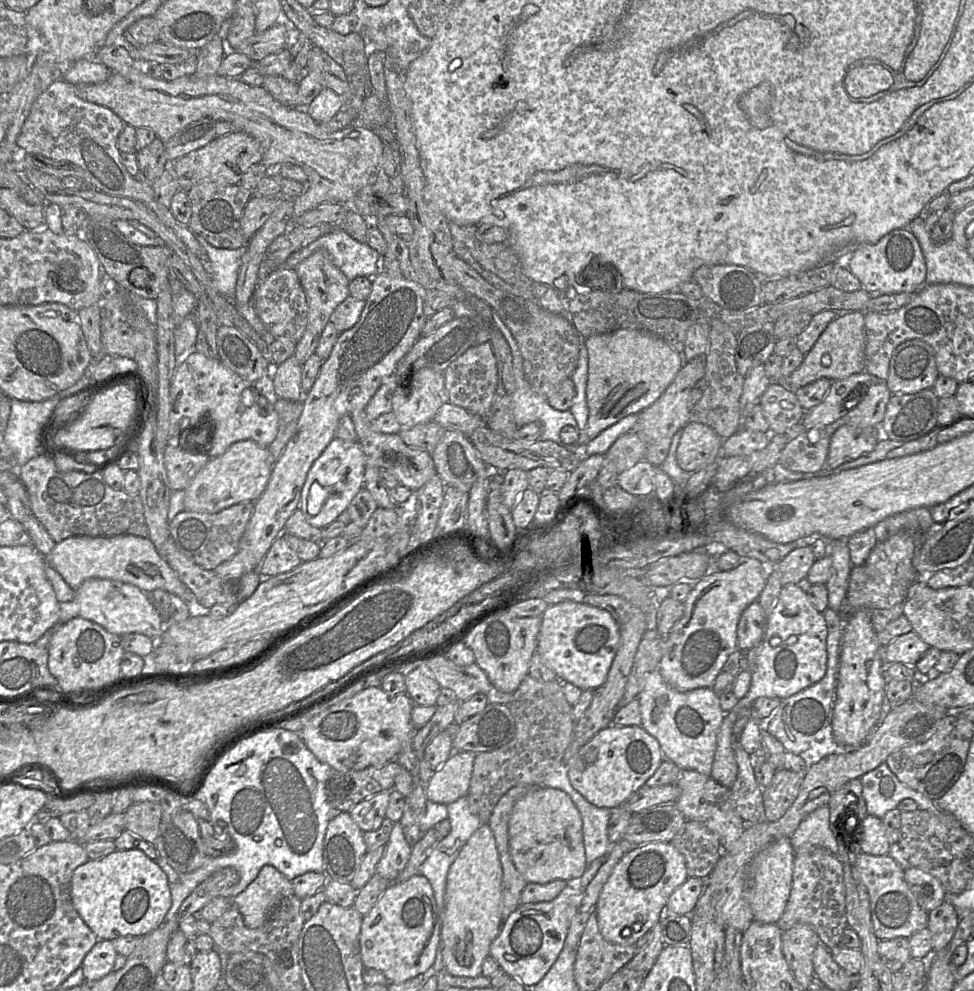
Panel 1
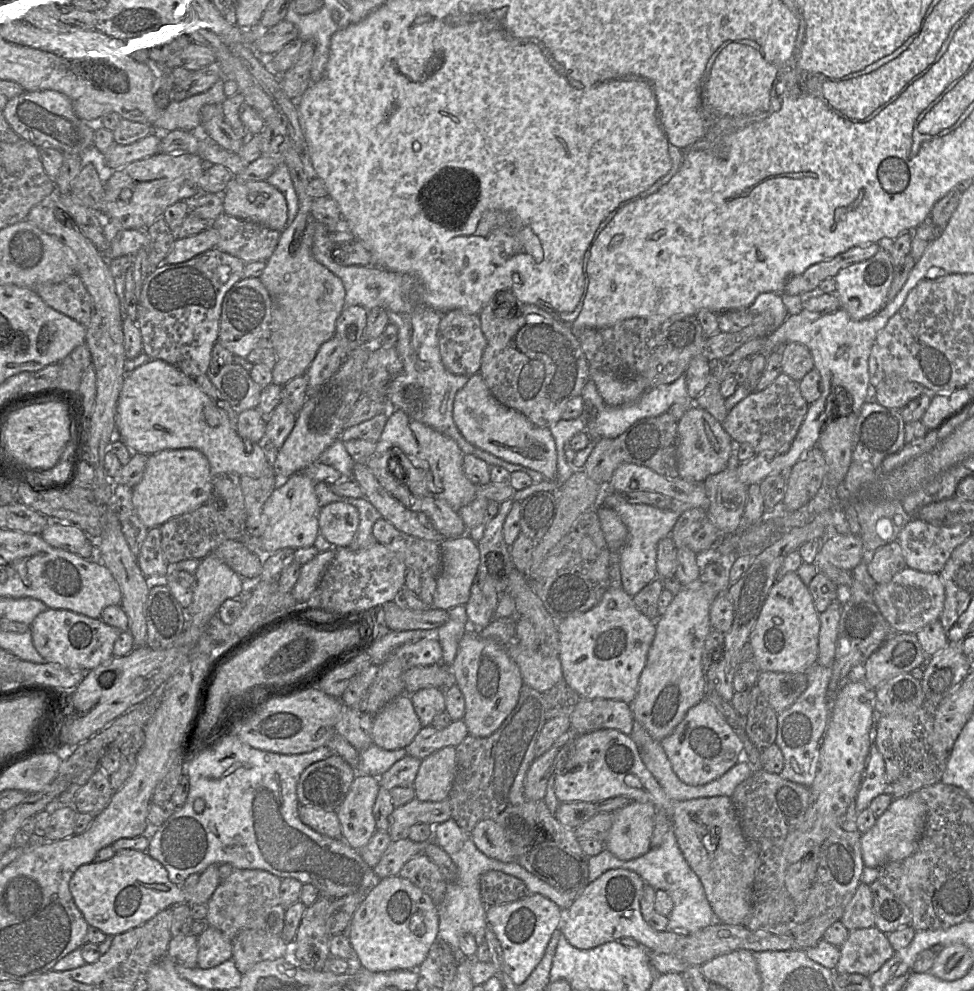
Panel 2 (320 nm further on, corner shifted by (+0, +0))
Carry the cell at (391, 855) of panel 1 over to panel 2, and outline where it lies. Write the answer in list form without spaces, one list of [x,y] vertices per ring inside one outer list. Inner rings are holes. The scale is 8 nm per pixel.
[[[416,797],[396,807],[389,816],[389,835],[392,841],[407,839],[409,829],[418,823],[438,825],[451,818],[449,798],[439,801],[420,801]]]

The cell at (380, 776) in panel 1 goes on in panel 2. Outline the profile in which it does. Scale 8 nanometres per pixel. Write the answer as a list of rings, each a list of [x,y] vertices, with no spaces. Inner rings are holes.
[[[341,756],[331,757],[308,766],[297,783],[300,805],[336,811],[344,801],[356,770]]]

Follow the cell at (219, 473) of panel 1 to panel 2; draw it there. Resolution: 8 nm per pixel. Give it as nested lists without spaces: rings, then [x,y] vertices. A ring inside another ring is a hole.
[[[163,450],[149,455],[141,481],[132,488],[136,514],[146,527],[160,527],[171,518],[204,505],[211,492],[212,478],[210,464],[199,450]]]

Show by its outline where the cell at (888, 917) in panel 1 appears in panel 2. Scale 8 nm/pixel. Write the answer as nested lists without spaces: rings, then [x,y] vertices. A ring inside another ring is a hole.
[[[859,884],[853,898],[847,904],[840,922],[849,931],[875,926],[873,896],[870,885]]]

